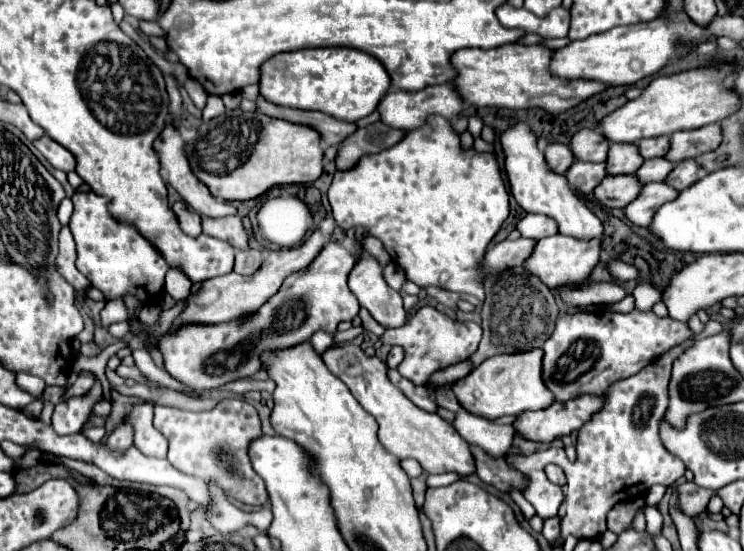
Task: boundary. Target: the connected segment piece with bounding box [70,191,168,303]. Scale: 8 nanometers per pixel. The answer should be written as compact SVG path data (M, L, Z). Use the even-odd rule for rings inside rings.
M94 191L74 193L74 215L70 219L70 231L76 241L78 261L76 267L90 279L92 287L100 289L106 299L116 299L126 293L134 293L142 303L148 303L152 293L156 297L164 291L164 275L168 271L168 263L158 255L158 251L134 231L130 225L122 225L110 217L106 205L108 199L102 199Z

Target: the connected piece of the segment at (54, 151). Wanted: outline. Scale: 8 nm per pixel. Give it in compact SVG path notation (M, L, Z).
M40 137L40 139L36 139L36 141L32 141L34 143L34 147L48 159L48 163L54 167L54 169L60 169L60 171L66 171L66 173L70 173L70 171L74 171L74 167L76 167L76 159L74 159L74 155L68 151L68 149L64 149L62 145L58 145L56 141L52 141L50 137Z

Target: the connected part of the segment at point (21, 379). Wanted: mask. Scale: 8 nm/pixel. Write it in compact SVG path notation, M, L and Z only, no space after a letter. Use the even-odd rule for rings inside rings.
M24 373L18 375L18 385L20 385L22 389L26 389L26 391L28 391L30 395L34 395L34 397L42 395L42 391L44 391L44 387L46 387L46 383L44 383L42 379L30 377L30 375L24 375Z

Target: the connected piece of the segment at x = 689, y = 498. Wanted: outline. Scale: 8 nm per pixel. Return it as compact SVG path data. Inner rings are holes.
M696 483L680 485L678 493L680 493L680 507L690 517L698 517L700 513L704 513L708 507L708 501L716 495L716 491L702 489Z

